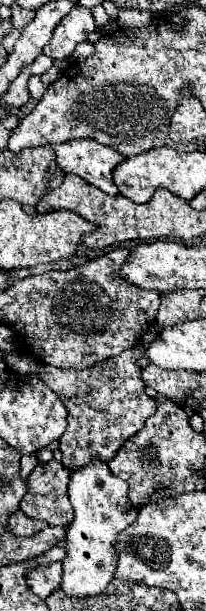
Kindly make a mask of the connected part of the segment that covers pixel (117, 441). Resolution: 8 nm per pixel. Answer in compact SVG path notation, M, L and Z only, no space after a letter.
M146 346L124 350L116 358L94 364L86 370L62 370L54 366L42 366L38 378L58 394L68 408L68 428L60 438L62 464L68 470L78 470L94 460L110 462L120 450L120 444L142 430L146 418L156 412L156 404L144 392L142 368L136 360L144 354Z

